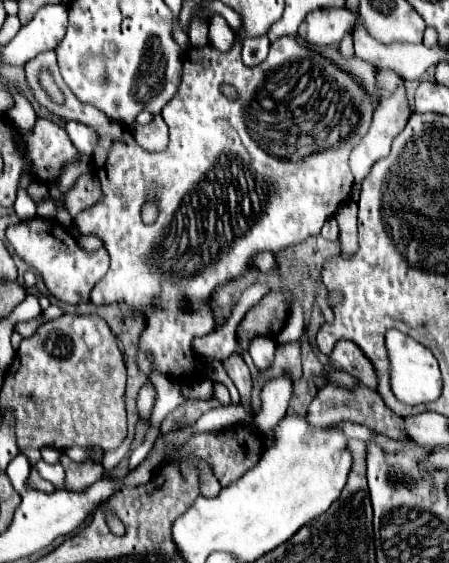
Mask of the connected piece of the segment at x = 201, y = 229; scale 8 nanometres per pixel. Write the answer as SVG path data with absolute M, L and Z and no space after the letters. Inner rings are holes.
M281 37L279 41L271 43L271 49L269 49L269 55L263 63L259 63L257 67L245 67L243 61L241 61L241 39L235 39L235 45L231 51L227 53L221 53L217 51L215 47L211 45L205 45L201 49L189 49L187 51L187 57L185 57L185 63L183 63L183 83L179 85L179 91L177 91L177 97L173 97L173 101L169 101L163 109L163 119L165 123L169 125L169 145L165 151L161 153L151 153L151 151L145 151L141 147L137 147L137 141L133 139L131 131L129 129L123 129L121 131L121 123L117 121L109 121L99 109L87 105L87 103L81 103L73 91L65 85L61 73L59 73L59 67L57 67L57 59L55 59L55 53L49 51L49 53L41 53L37 55L35 59L31 59L27 65L25 65L25 77L27 77L27 83L29 83L29 89L33 91L33 97L37 99L39 105L43 105L49 113L53 113L55 117L63 119L63 121L79 121L91 129L95 129L97 133L97 147L93 151L93 163L95 163L95 175L101 183L101 189L103 189L103 203L97 203L85 211L81 211L73 221L71 225L67 227L71 231L72 227L76 225L83 235L97 235L107 253L109 253L109 271L107 275L93 287L91 291L91 303L95 305L105 305L105 303L113 303L113 301L125 301L133 307L153 307L147 319L147 327L143 329L141 333L141 343L139 343L139 367L143 373L151 373L153 365L157 367L159 373L167 375L167 377L173 377L173 369L177 369L177 381L179 379L185 379L185 375L191 375L193 373L193 359L195 359L195 353L193 353L193 339L195 337L201 337L201 335L207 335L213 331L215 327L215 321L213 321L213 315L211 315L211 309L207 307L207 301L209 301L209 295L215 291L217 285L253 269L253 263L251 263L251 257L259 251L271 251L271 253L277 253L289 245L297 245L301 241L305 241L307 237L311 235L317 235L323 227L323 223L333 217L333 213L339 209L339 205L349 197L349 191L353 187L353 173L349 169L349 153L353 151L353 147L361 141L361 137L367 133L369 125L371 125L371 115L373 115L373 103L369 99L369 95L353 81L353 77L345 71L341 71L337 65L333 65L331 61L323 59L319 53L307 49L307 47L299 47L297 39L295 37ZM41 69L49 69L59 85L59 89L63 91L65 95L65 103L63 105L57 105L53 103L45 91L39 87L39 81L37 81L37 75ZM221 85L233 85L237 91L239 91L239 101L229 101L227 97L223 97L221 93ZM147 201L153 201L157 205L157 219L153 225L145 225L143 219L141 219L141 209ZM147 351L153 353L153 363L149 361L147 357Z

